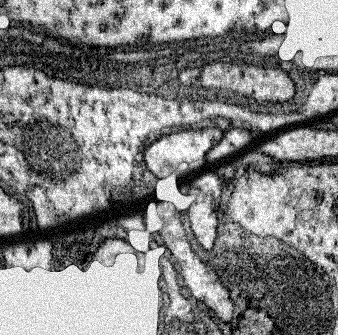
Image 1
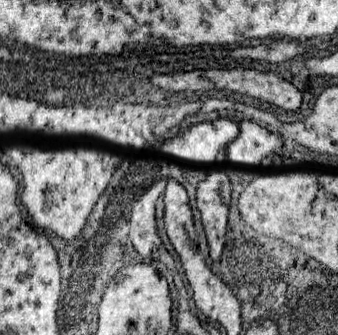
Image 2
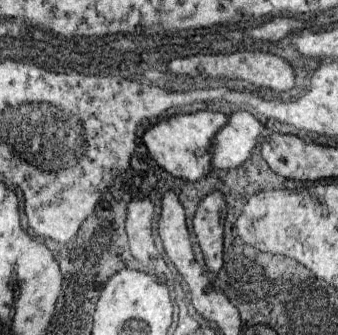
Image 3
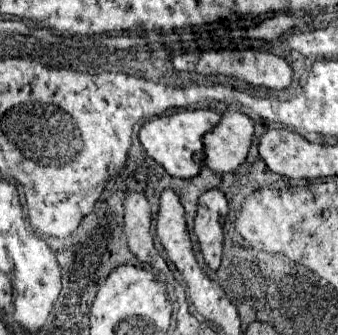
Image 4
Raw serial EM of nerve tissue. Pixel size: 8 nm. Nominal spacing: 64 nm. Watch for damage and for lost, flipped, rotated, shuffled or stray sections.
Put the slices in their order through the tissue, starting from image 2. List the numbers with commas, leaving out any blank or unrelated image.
2, 3, 4, 1

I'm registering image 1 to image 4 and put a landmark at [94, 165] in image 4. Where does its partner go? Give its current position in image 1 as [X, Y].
[103, 187]

